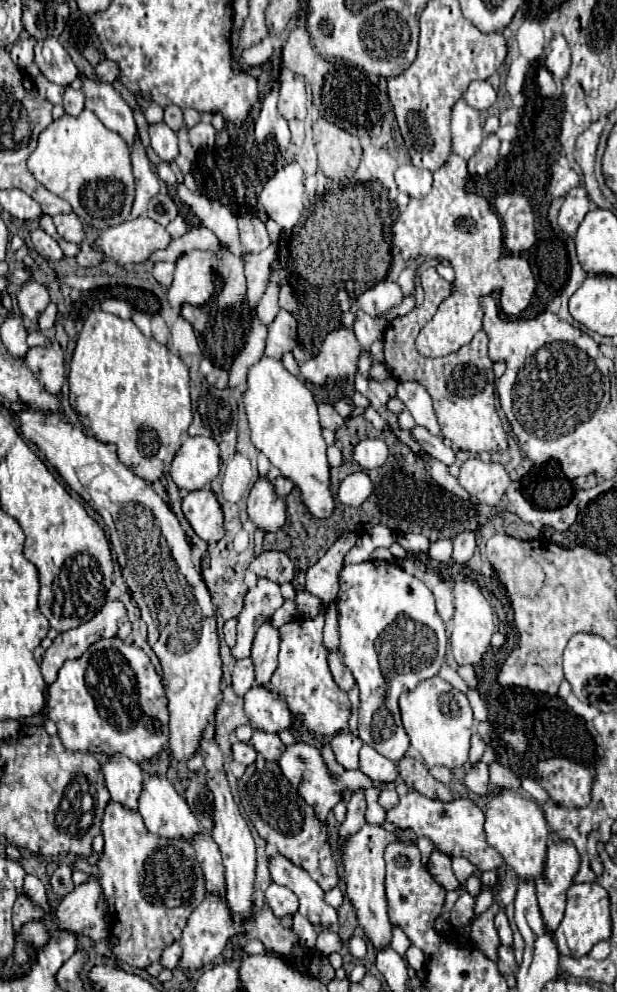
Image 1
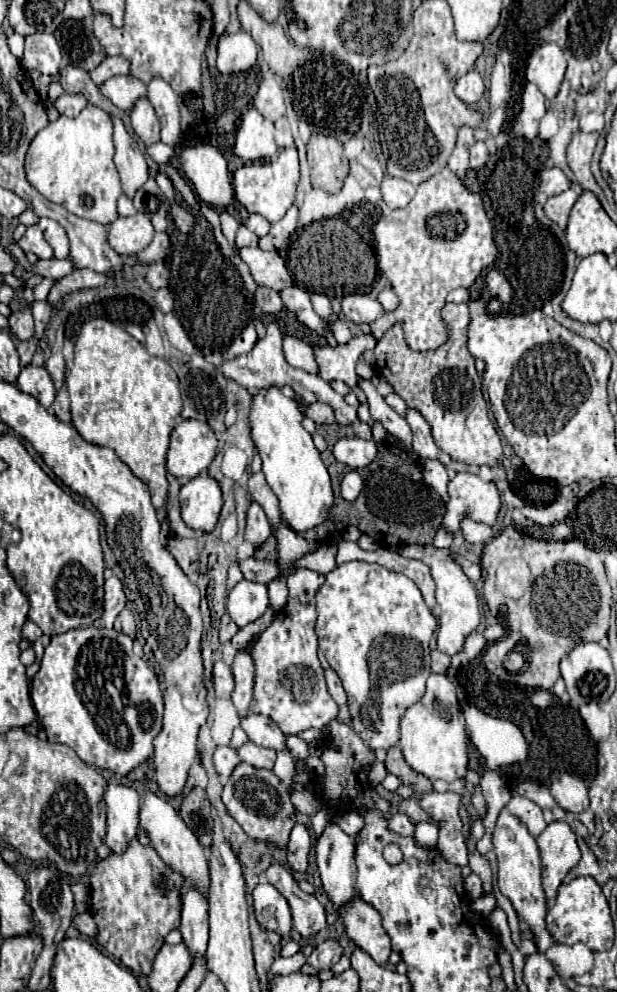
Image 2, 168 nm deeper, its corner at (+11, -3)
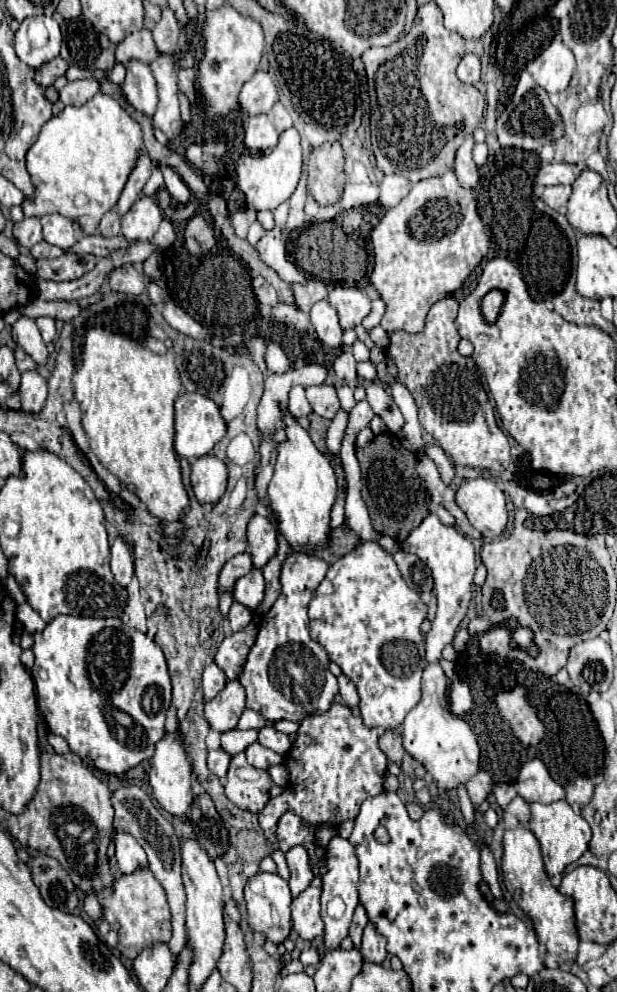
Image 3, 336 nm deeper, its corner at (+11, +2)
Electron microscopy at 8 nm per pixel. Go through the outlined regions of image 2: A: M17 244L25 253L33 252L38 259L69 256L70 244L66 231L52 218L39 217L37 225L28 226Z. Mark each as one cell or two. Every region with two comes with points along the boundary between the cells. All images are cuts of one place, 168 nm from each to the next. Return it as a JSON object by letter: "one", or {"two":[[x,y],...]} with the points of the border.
{"A":{"two":[[37,225],[45,241],[54,256]]}}

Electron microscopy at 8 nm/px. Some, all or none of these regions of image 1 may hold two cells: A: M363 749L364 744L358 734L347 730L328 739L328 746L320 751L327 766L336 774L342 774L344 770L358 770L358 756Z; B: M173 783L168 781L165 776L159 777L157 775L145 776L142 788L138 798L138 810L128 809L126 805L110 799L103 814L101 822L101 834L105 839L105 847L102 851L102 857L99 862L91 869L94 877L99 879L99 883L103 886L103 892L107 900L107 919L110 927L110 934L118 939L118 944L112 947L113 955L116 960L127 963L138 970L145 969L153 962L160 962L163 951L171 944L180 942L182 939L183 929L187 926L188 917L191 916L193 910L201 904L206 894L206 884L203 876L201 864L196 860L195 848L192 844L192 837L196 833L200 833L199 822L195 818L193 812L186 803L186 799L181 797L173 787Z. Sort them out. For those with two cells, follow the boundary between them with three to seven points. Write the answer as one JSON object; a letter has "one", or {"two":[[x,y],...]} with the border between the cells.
{"A":{"two":[[328,745],[332,750],[335,760],[343,770]]},"B":{"two":[[138,809],[142,821],[152,832],[160,836],[186,837],[191,840]]}}

